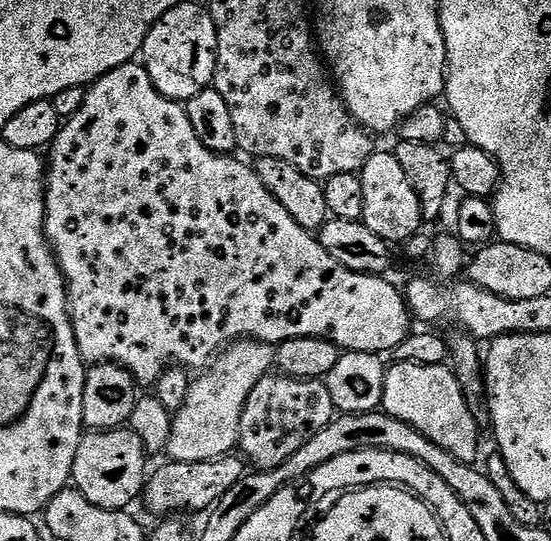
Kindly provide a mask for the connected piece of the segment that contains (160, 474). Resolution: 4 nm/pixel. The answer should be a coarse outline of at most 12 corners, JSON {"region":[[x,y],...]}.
{"region":[[235,453],[165,461],[144,483],[152,514],[216,505],[246,473]]}

